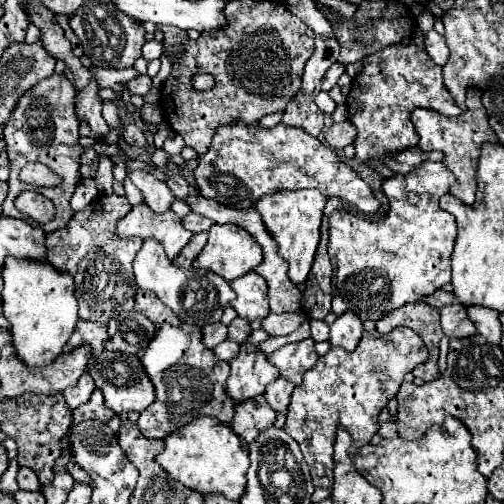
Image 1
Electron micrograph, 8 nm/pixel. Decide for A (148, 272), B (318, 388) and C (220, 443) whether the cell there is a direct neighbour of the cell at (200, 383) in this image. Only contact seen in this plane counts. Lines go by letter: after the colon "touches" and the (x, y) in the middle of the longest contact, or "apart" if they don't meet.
A: touches (169, 308)
B: apart
C: touches (194, 419)

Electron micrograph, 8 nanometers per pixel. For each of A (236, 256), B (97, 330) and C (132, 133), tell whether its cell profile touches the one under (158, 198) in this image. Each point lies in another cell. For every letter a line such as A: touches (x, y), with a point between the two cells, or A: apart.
A: apart
B: apart
C: apart

